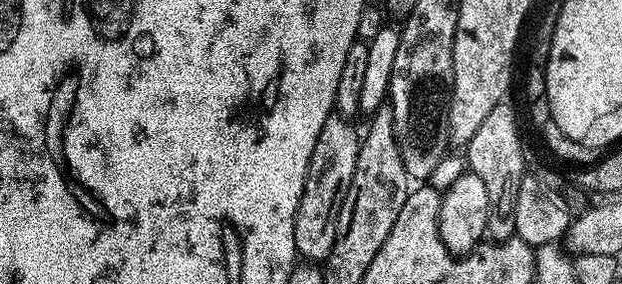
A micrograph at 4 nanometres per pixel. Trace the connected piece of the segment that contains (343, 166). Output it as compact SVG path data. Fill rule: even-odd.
M332 112L316 136L316 148L312 148L312 160L308 164L306 183L300 196L298 211L294 217L294 248L303 259L314 264L325 263L338 237L338 227L344 211L342 205L348 196L353 173L356 172L360 134L354 131L355 123L337 112Z

